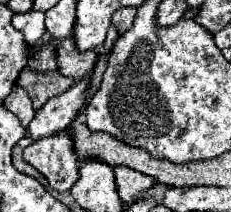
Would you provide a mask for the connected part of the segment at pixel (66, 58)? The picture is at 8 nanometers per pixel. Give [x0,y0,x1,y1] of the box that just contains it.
[56,31,98,81]

